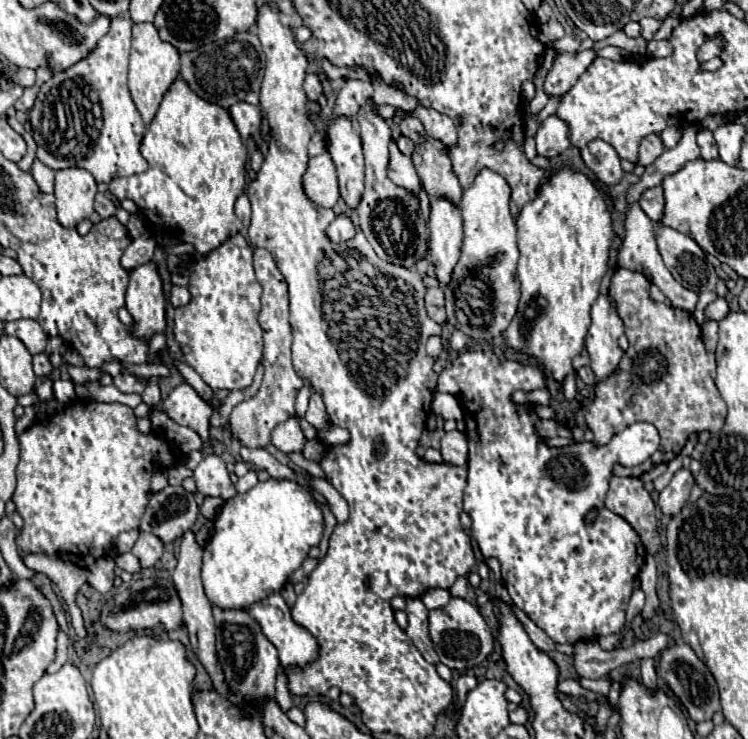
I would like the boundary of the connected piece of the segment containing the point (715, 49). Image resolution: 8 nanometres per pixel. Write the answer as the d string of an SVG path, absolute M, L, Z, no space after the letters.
M712 36L712 40L706 40L700 48L698 48L698 60L700 64L720 56L720 52L724 50L724 40L720 40L720 36Z

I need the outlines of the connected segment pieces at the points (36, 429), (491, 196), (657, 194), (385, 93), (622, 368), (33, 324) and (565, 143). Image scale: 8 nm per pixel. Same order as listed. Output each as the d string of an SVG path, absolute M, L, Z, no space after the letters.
M76 400L62 412L52 414L42 422L34 422L18 436L20 462L16 468L18 484L12 494L12 502L24 520L24 528L16 536L16 544L22 554L44 552L86 568L96 560L96 556L108 554L120 532L138 528L152 492L152 472L156 472L156 468L174 466L176 458L164 438L154 432L142 434L136 420L138 418L130 406Z
M484 168L474 184L462 194L462 220L464 244L462 256L452 272L450 284L444 288L448 324L462 330L478 342L490 342L500 336L516 314L520 300L520 284L516 278L518 246L516 246L516 220L510 214L510 186L508 182Z
M662 186L646 190L640 196L640 206L652 222L660 222L660 216L664 216L664 190L662 190Z
M378 76L372 78L372 86L374 86L374 96L372 96L372 100L374 100L376 104L390 104L390 106L402 108L402 110L406 110L406 112L410 112L410 110L414 110L414 108L418 106L418 102L416 102L412 96L408 96L406 92L398 90L398 88L394 88L394 86L388 86L388 84L380 82Z
M616 268L616 274L610 284L610 296L614 298L618 314L626 326L626 338L630 342L630 348L624 352L616 372L596 384L596 398L586 412L586 424L594 432L594 442L602 446L608 444L610 438L622 432L626 426L634 422L650 422L658 428L662 436L660 448L652 456L652 464L670 462L674 456L680 454L690 434L698 434L702 430L716 434L724 426L726 404L714 384L716 358L714 354L706 352L702 344L700 326L690 312L654 302L650 298L650 280L644 274L626 268Z
M14 320L14 322L6 322L4 324L4 332L8 336L20 338L24 342L24 346L30 350L30 354L44 352L48 336L44 334L44 330L40 328L40 324L36 320Z
M556 114L548 116L536 134L536 148L540 156L556 158L558 154L566 152L570 148L570 128L560 120Z

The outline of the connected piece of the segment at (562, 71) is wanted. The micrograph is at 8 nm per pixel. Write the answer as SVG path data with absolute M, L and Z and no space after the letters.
M586 50L580 54L558 54L546 76L546 94L548 96L566 94L576 84L580 74L592 64L594 58L596 58L594 50Z

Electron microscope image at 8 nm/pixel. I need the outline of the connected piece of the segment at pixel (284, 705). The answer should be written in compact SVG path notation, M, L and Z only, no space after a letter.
M280 664L278 668L278 676L276 676L276 700L280 704L280 708L286 712L288 708L292 708L292 696L288 692L288 680L286 680L286 670L288 666Z

